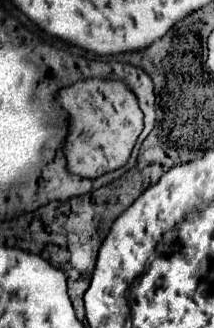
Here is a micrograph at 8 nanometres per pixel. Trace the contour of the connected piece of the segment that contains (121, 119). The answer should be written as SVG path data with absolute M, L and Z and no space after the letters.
M87 79L63 87L59 93L55 95L55 101L65 111L69 123L63 143L67 171L85 179L97 179L123 167L139 133L143 131L143 113L129 87L111 79Z

